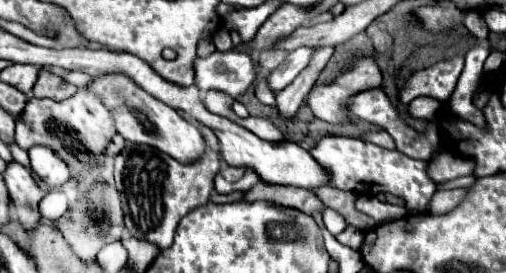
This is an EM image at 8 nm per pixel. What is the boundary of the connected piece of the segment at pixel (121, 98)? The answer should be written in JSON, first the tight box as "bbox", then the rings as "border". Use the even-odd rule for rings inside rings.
{"bbox":[88,77,206,165],"border":[[[96,77],[88,89],[98,93],[106,101],[106,105],[110,105],[110,109],[114,109],[116,129],[126,141],[150,145],[150,147],[174,157],[182,165],[196,163],[206,153],[206,141],[196,125],[192,125],[190,121],[180,117],[166,103],[158,101],[156,97],[152,97],[150,93],[146,93],[144,89],[134,85],[134,81],[130,81],[128,77]]]}

